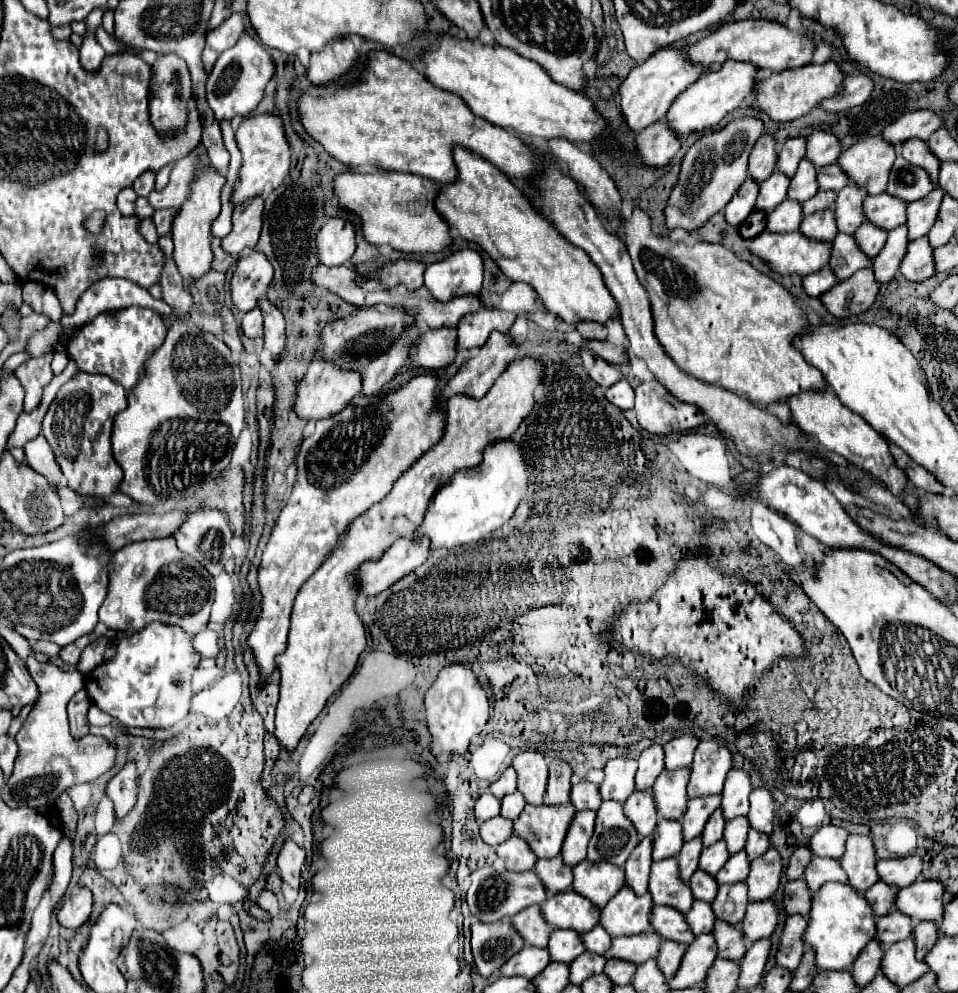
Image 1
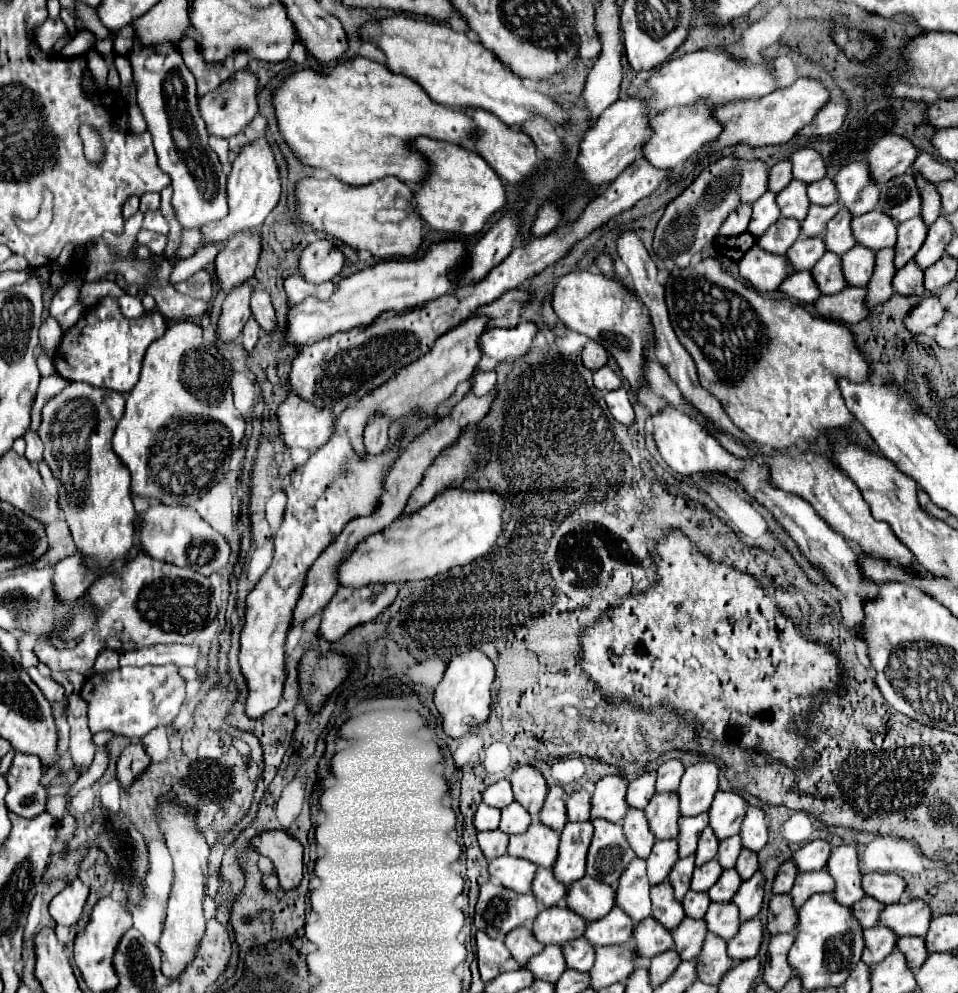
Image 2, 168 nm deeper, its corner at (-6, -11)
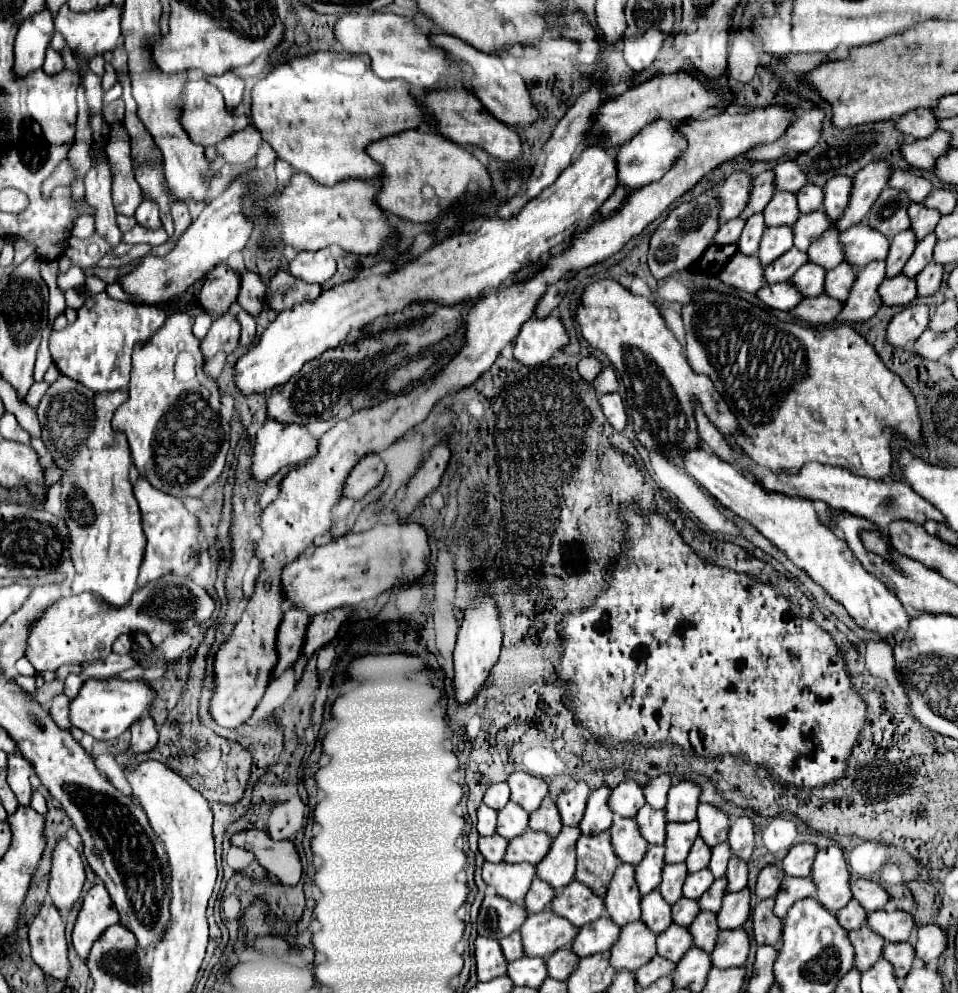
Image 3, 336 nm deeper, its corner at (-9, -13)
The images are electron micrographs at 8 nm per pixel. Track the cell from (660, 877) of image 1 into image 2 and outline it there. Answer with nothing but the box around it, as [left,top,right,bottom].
[650,880,686,930]

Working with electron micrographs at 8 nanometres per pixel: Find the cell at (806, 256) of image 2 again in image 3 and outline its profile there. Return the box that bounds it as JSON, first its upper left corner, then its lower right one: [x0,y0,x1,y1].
[763,248,807,284]

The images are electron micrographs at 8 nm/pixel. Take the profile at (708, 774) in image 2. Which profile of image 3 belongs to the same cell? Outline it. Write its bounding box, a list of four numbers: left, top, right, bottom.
[665,780,699,822]

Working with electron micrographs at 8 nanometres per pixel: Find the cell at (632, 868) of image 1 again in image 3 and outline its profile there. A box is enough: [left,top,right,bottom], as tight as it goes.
[603,864,641,926]

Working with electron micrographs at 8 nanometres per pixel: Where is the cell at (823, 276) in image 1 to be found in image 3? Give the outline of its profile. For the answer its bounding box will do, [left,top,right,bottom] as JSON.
[755,282,799,310]

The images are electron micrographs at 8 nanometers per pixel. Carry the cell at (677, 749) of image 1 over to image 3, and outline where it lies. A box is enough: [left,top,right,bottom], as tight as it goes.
[643,774,671,810]

